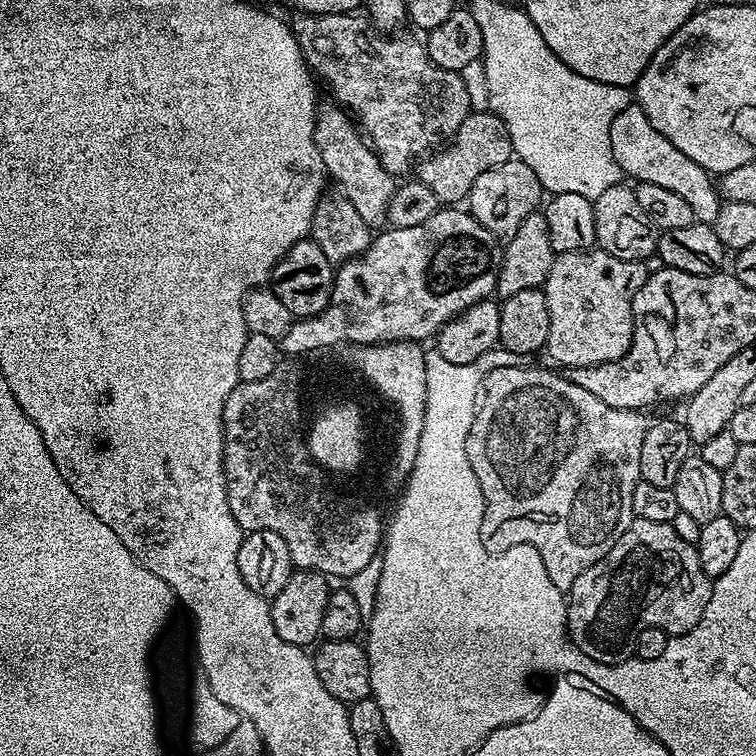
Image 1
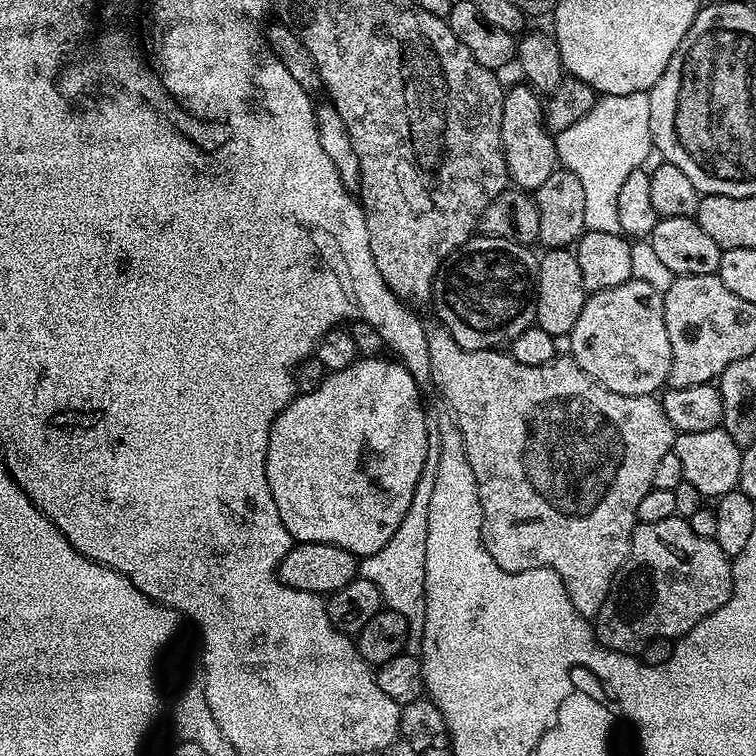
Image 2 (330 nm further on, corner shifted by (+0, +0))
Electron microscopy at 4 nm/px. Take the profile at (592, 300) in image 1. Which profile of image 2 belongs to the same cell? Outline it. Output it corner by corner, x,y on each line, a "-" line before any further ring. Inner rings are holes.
633,278
622,282
622,286
591,293
582,306
582,314
578,314
578,322
574,322
574,330
570,332
570,346
570,355
576,365
606,390
627,396
651,396
659,393
668,384
672,361
661,289
656,289
648,280

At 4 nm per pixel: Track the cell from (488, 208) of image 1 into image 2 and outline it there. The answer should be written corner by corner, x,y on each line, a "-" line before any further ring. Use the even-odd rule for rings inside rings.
520,82
505,91
502,102
502,146
508,163
508,179
517,189
535,193
546,178
556,171
556,142
553,133
544,124
544,104
535,88

